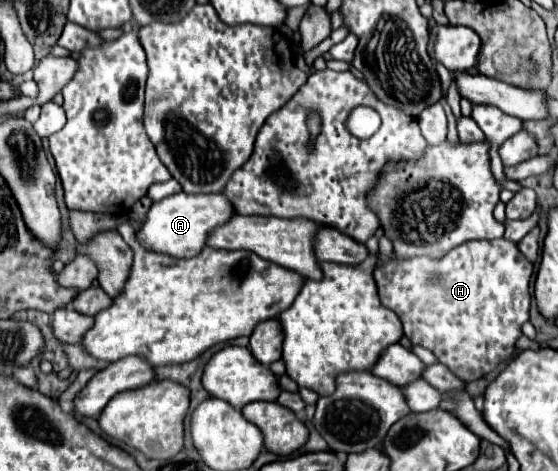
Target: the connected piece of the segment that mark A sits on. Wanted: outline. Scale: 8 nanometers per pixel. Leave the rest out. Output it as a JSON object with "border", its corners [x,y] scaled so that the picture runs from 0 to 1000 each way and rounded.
{"border":[[[321,408],[285,429],[274,429],[263,463],[253,476],[246,510],[260,531],[271,531],[271,535],[292,535],[317,548],[346,548],[371,522],[375,488],[403,476],[418,454],[421,446],[407,425],[407,416],[400,412]]]}

